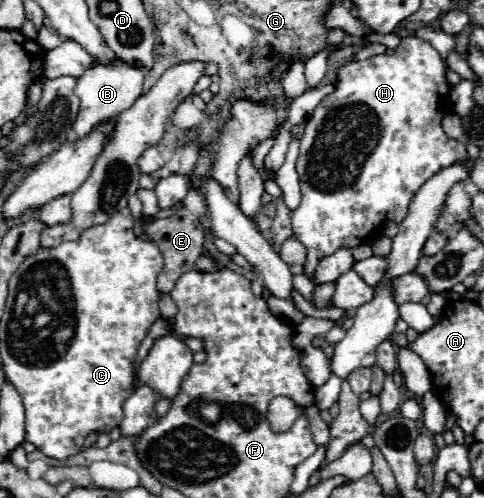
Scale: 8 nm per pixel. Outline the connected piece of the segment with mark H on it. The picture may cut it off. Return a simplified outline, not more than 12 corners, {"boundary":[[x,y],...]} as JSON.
{"boundary":[[406,36],[306,120],[306,276],[400,224],[448,138],[444,58]]}

